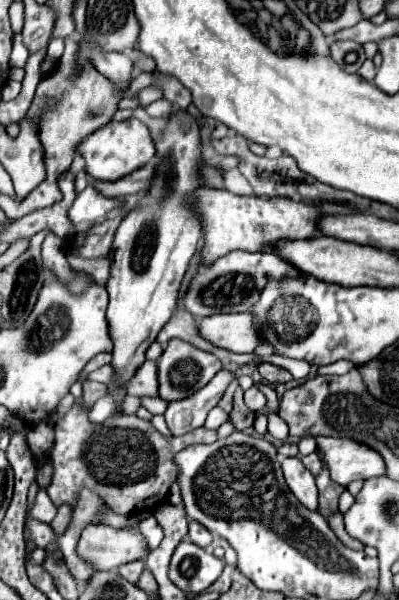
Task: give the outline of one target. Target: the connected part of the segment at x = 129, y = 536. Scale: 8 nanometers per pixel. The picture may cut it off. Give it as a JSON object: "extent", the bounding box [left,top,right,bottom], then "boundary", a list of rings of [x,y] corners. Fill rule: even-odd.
{"extent":[77,524,149,570],"boundary":[[[93,524],[81,532],[77,554],[97,570],[113,570],[121,564],[143,560],[149,552],[137,528],[119,530],[105,524]]]}

